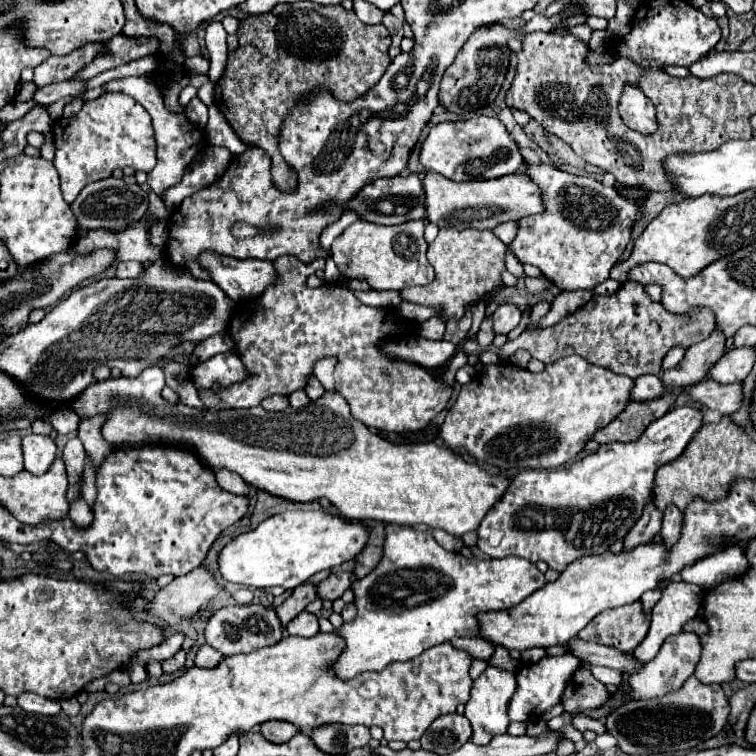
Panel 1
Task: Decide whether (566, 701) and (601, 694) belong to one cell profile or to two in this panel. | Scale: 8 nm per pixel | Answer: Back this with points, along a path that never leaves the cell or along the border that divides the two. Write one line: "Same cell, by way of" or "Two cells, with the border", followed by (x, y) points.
Same cell, by way of (584, 702)

